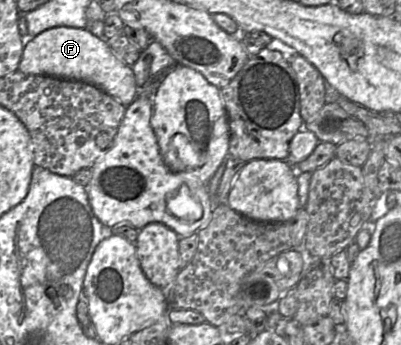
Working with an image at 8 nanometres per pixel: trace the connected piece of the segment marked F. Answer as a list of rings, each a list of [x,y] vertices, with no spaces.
[[[58,26],[26,39],[17,70],[25,74],[47,75],[91,83],[124,106],[129,106],[138,95],[132,68],[112,52],[105,39],[96,37],[86,28]]]

